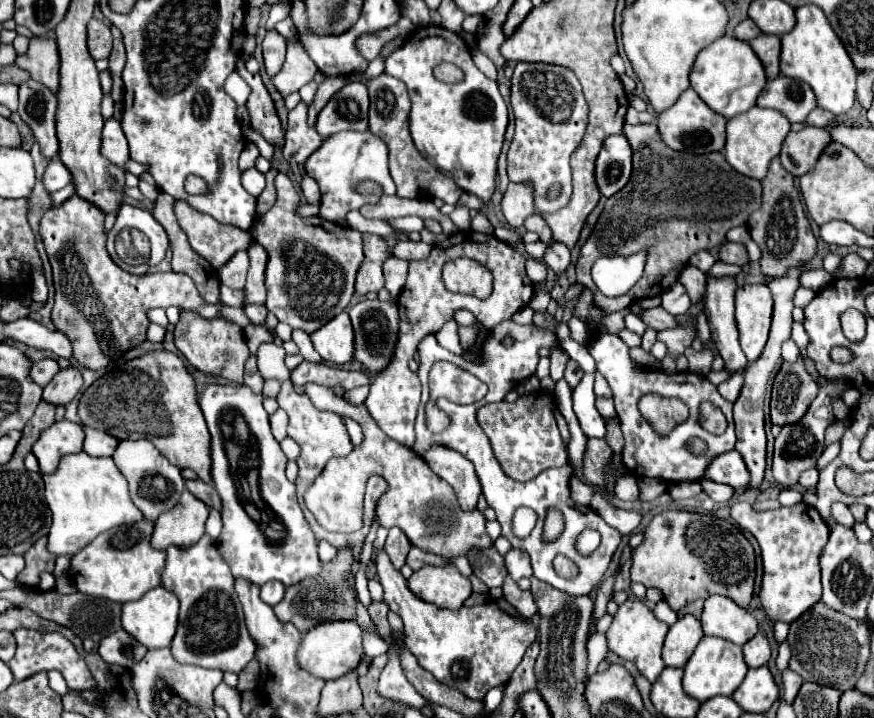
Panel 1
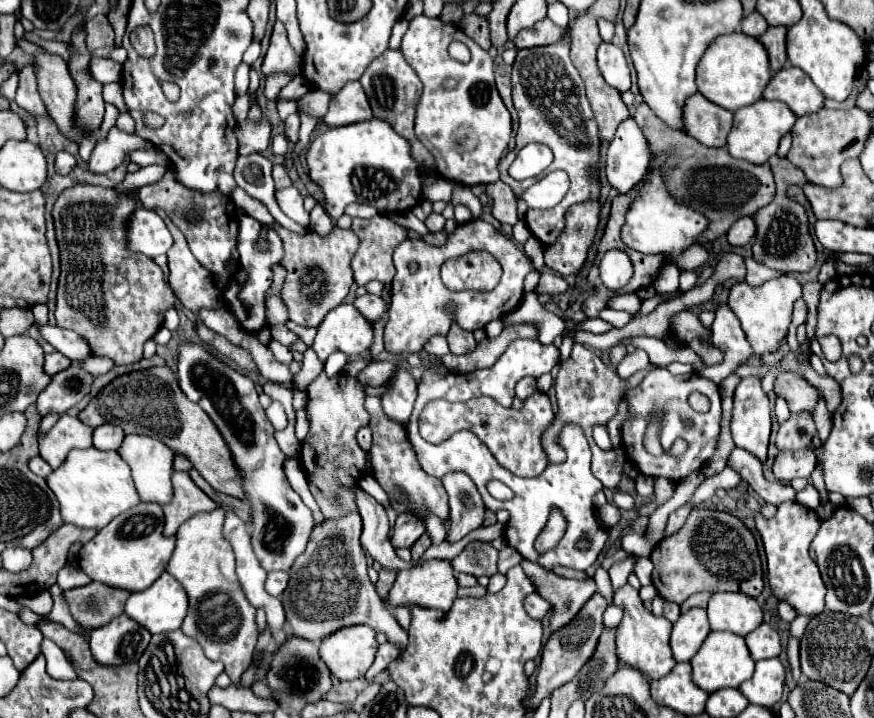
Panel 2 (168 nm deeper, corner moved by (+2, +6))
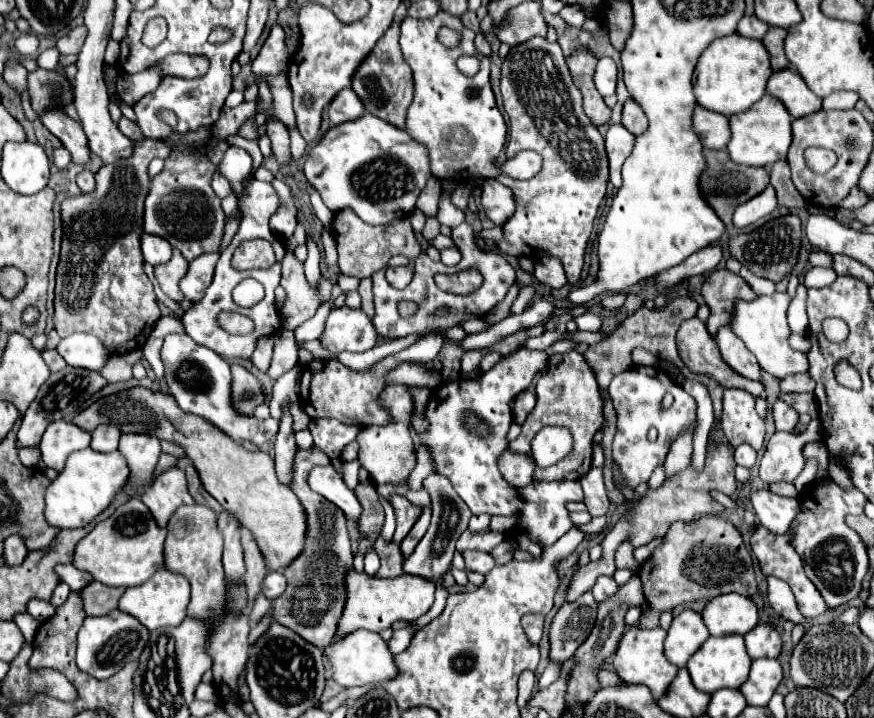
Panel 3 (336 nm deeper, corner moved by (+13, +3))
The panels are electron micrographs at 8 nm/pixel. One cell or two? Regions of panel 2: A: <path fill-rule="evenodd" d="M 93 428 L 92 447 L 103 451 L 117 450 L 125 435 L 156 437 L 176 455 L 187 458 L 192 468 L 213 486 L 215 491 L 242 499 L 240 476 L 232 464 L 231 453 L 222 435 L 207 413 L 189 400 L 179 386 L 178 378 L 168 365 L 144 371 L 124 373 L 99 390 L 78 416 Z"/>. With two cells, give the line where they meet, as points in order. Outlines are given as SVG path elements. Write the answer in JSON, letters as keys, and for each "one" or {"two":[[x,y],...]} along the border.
{"A":{"two":[[93,429],[104,423],[114,423],[126,433]]}}

